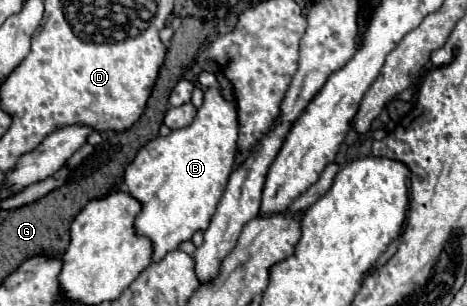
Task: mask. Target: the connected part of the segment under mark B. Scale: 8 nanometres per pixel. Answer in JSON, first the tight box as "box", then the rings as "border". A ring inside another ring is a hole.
{"box":[125,87,237,261],"border":[[[209,87],[203,97],[203,105],[197,109],[197,115],[189,127],[171,131],[167,137],[155,137],[149,141],[131,165],[125,169],[125,183],[129,193],[141,201],[143,209],[135,221],[139,235],[145,235],[153,241],[153,261],[161,261],[169,251],[175,251],[179,243],[189,241],[195,231],[205,231],[215,213],[215,207],[223,195],[229,173],[233,171],[237,157],[237,107],[233,101],[227,101],[219,87]]]}

